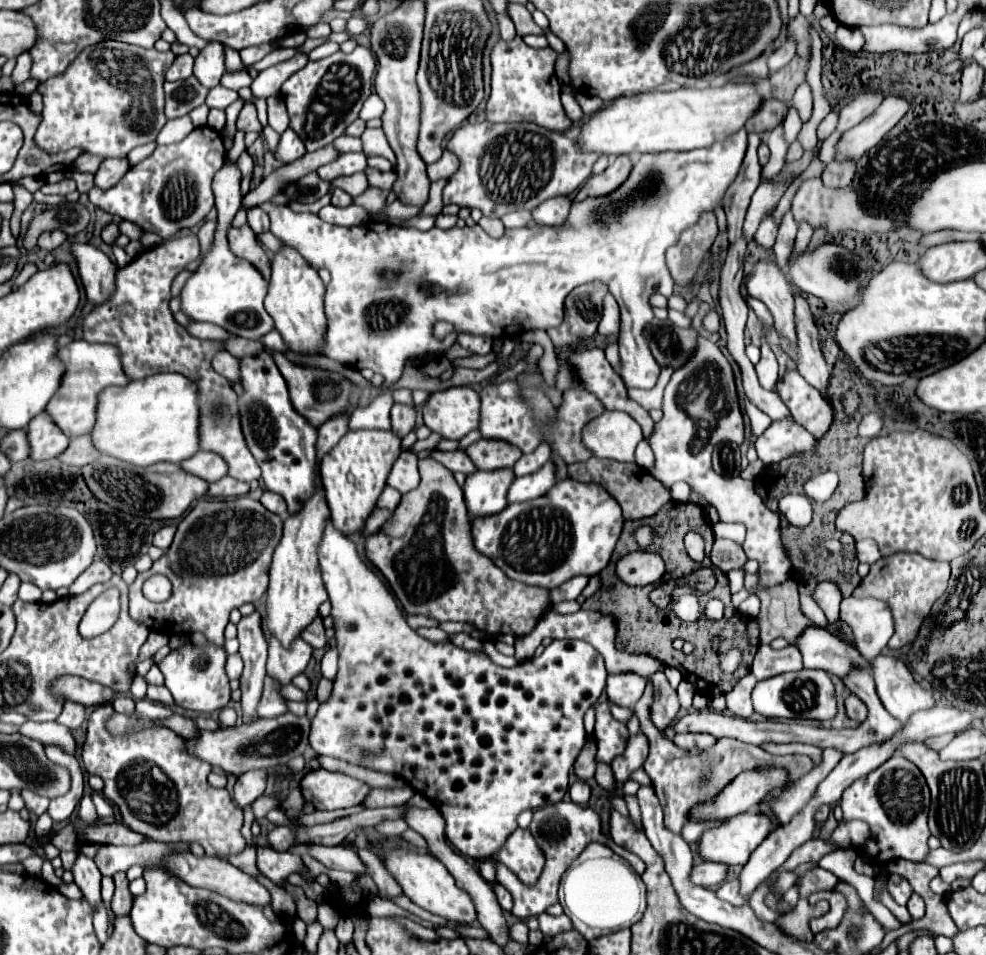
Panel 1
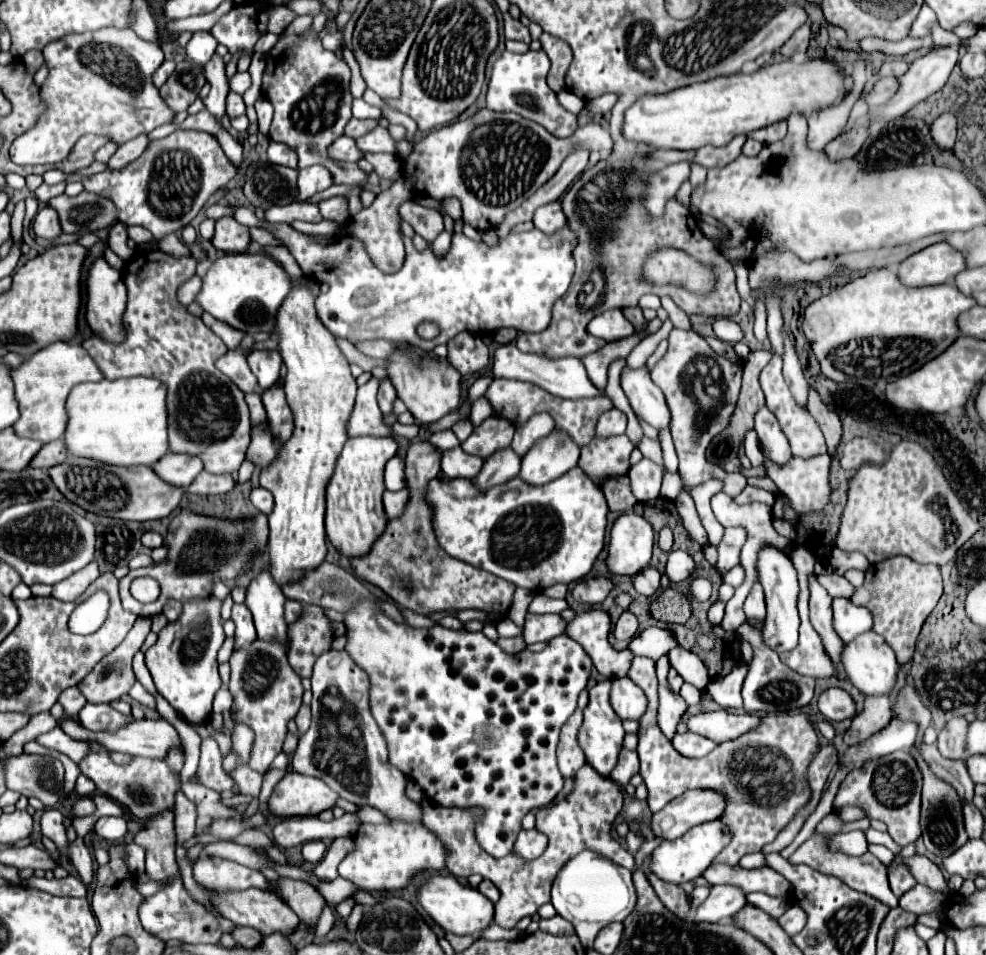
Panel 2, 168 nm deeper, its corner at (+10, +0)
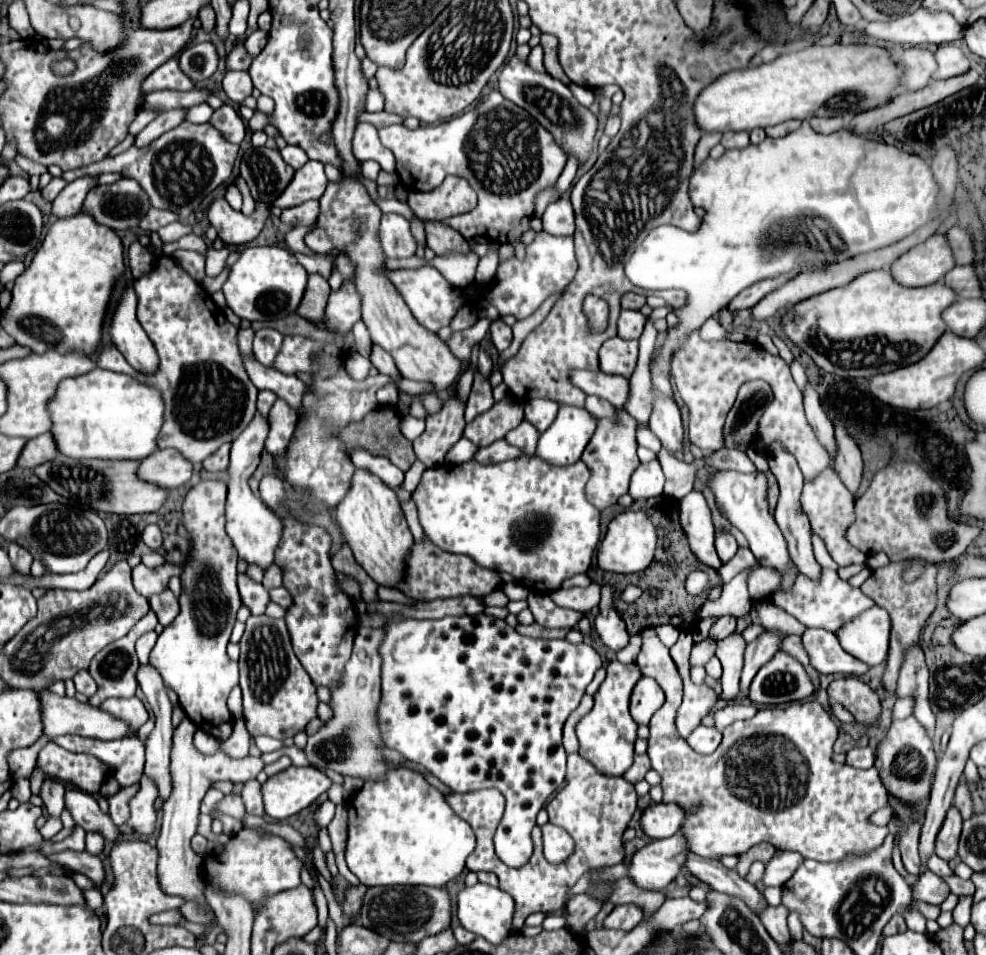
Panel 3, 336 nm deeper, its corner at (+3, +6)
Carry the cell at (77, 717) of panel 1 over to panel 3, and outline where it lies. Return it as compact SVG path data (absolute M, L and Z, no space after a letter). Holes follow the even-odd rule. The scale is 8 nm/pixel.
M79 671L75 677L73 677L73 681L75 681L75 687L77 687L77 691L79 693L83 693L83 695L87 695L87 697L91 697L95 691L97 691L97 685L95 685L95 681L93 681L93 677L89 675L89 671Z

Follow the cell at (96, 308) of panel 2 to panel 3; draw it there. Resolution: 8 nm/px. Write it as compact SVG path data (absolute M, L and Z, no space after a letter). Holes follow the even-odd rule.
M129 285L115 309L109 333L117 349L123 353L123 357L135 371L153 375L159 369L159 357L151 339L147 339L147 333L135 317L135 307L137 299L133 287Z

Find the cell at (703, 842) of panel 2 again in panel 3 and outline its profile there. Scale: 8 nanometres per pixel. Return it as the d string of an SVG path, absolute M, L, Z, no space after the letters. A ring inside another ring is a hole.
M681 833L651 841L631 857L627 877L643 891L663 891L683 869L687 849Z

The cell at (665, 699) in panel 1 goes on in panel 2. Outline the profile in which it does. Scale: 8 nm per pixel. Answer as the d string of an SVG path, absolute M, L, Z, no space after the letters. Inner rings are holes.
M660 657L656 661L656 675L658 675L658 725L662 729L662 733L672 739L676 733L676 725L682 717L682 713L686 711L686 701L670 691L670 685L666 681L670 663L668 657Z

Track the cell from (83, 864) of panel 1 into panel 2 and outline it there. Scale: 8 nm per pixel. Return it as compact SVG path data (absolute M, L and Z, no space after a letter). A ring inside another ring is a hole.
M48 809L42 815L42 835L52 839L58 847L58 853L64 859L70 859L70 839L66 837L64 815L58 809Z

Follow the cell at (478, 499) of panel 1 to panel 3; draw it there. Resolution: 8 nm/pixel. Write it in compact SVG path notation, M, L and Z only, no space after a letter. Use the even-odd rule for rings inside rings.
M523 421L519 427L515 427L513 431L507 433L507 441L515 447L521 447L525 451L525 455L533 455L537 441L539 441L539 431L535 431L535 427L529 421Z

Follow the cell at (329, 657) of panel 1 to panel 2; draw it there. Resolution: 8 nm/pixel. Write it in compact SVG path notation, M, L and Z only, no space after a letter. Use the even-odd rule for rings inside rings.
M326 651L314 663L312 673L312 725L300 737L296 753L292 757L292 769L302 775L320 777L334 789L342 799L352 801L356 805L370 805L382 811L386 817L402 823L420 823L422 821L422 803L416 803L406 797L404 787L408 779L388 763L386 741L368 709L368 677L366 673L350 661L348 653L342 651Z

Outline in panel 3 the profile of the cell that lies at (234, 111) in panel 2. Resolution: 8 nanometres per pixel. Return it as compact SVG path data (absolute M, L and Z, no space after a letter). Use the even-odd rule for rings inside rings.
M227 71L223 79L223 89L231 101L241 103L245 97L251 95L253 83L247 71Z

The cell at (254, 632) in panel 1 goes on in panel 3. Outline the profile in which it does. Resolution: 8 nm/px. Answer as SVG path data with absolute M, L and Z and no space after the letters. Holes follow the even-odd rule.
M239 573L237 581L239 581L239 593L241 593L243 605L251 609L251 615L263 615L269 603L267 589L261 583L255 583L253 579L249 579L245 573Z

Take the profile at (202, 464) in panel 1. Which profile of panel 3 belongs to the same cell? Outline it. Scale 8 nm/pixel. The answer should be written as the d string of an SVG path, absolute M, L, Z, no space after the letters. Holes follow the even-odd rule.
M157 449L149 457L139 463L137 477L147 483L155 483L163 489L173 489L191 479L193 463L183 459L177 451L171 449Z

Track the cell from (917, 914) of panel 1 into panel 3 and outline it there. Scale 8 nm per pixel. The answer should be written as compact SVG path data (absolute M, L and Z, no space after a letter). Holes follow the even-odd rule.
M925 871L919 877L919 883L913 889L913 895L915 895L917 901L941 905L947 899L947 895L949 895L949 887L939 875L935 875L933 871Z

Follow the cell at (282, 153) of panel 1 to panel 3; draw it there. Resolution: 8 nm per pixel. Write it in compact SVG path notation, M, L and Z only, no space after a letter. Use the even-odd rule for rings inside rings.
M287 145L285 149L281 149L281 155L285 159L287 165L291 165L293 169L299 169L307 163L307 155L301 147L295 147L295 145Z

